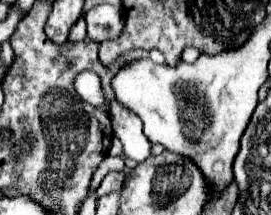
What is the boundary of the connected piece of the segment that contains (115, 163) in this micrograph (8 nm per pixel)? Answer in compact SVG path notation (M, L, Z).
M108 156L108 158L98 166L98 170L96 170L94 178L92 178L90 190L96 190L96 188L100 186L100 182L102 182L102 178L104 178L110 170L124 170L124 160L122 160L122 158L112 158L112 156Z

